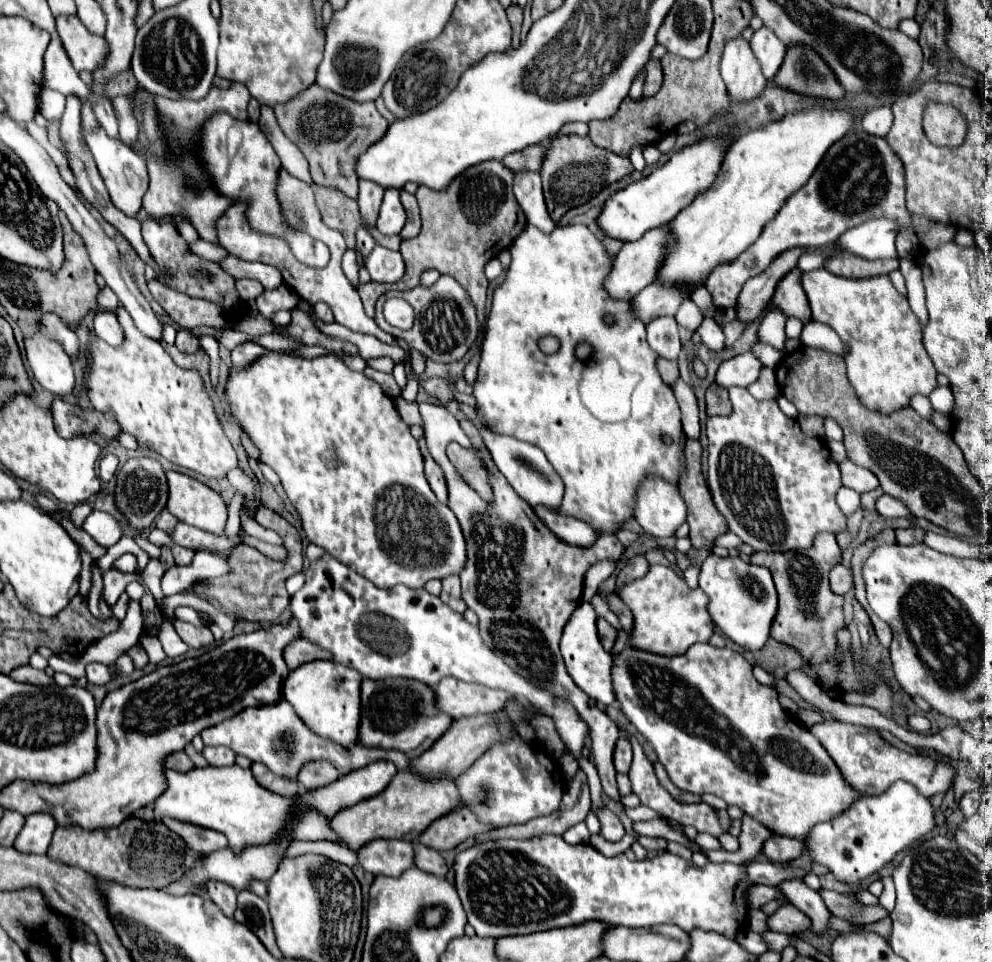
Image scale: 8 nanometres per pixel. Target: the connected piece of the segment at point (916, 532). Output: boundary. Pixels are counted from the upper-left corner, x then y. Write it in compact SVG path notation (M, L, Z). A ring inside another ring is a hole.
M909 527L904 530L895 530L897 542L901 544L913 544L923 540L923 530L921 528Z

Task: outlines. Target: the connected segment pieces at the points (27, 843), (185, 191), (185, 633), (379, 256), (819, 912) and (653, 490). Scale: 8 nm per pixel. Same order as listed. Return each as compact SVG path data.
M31 814L15 838L13 848L23 854L45 854L55 830L55 820L49 814Z
M149 162L147 164L149 170L149 188L143 196L143 210L151 216L151 218L163 218L163 216L175 216L175 214L183 214L187 216L187 220L197 228L199 236L203 240L209 242L217 242L217 234L215 234L215 220L233 204L231 200L227 200L221 194L215 192L191 192L191 188L187 188L187 176L183 176L183 172L179 172L179 168L175 168L175 164L167 162L167 164L159 164L159 162Z
M175 620L173 626L181 636L181 640L191 648L207 648L209 644L213 644L213 634L207 626L193 626L181 620Z
M383 246L373 248L373 252L365 260L365 266L373 282L395 282L395 280L401 280L405 272L403 256Z
M789 878L789 880L783 880L781 884L779 884L779 888L781 888L781 892L791 900L791 904L795 906L795 908L799 908L801 912L805 912L809 918L811 918L811 922L813 922L813 932L817 932L817 934L821 934L821 932L825 932L829 926L827 926L827 920L829 920L829 910L827 910L827 906L823 904L823 900L821 900L821 896L815 892L815 890L811 890L801 878Z
M647 478L637 494L637 506L635 506L635 520L641 524L641 528L655 536L655 538L669 538L675 534L675 530L685 522L685 502L679 496L679 488L673 484L667 484L661 478Z

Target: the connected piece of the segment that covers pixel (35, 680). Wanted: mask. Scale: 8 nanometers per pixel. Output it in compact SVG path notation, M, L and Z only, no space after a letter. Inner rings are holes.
M19 666L11 670L9 674L15 682L27 682L27 684L37 684L37 686L49 686L53 684L53 678L49 678L43 670L35 670L31 666Z

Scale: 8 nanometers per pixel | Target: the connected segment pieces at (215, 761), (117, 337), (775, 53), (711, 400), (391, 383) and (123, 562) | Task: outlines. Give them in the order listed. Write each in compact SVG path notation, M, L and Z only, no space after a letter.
M205 746L203 750L205 760L211 766L233 766L235 764L235 752L231 752L227 746Z
M97 312L93 332L97 338L109 342L111 346L119 346L125 340L123 328L121 328L121 324L113 312Z
M759 28L751 38L751 50L759 60L763 76L771 80L783 62L785 44L769 28Z
M711 384L707 388L707 416L727 416L731 414L731 400L727 388L719 388L719 384Z
M369 366L363 370L363 374L365 374L365 376L369 376L369 378L373 378L375 382L379 382L379 386L383 388L383 392L387 392L387 396L397 398L397 396L401 394L401 388L397 386L397 382L395 382L393 374L385 374L385 372L373 370L373 368L369 368Z
M123 554L121 558L115 560L113 568L121 570L121 572L135 572L135 568L137 568L137 556L135 554Z

